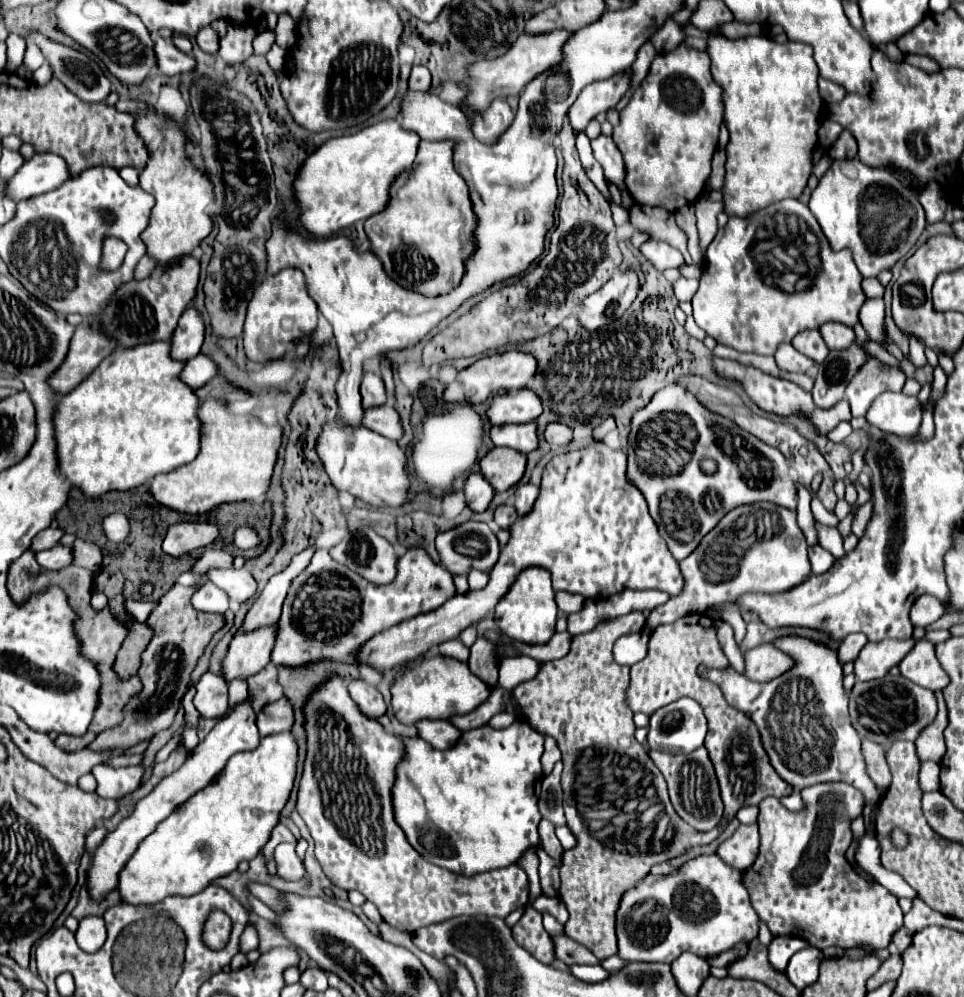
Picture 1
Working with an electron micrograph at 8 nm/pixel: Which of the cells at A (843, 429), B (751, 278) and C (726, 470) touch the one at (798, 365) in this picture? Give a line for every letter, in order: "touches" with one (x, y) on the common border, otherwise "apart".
A: apart
B: touches (779, 345)
C: apart

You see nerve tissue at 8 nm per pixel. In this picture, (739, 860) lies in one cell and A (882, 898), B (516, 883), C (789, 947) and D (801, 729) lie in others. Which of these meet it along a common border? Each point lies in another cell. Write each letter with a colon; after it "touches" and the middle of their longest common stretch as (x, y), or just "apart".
A: touches (758, 847)
B: apart
C: apart
D: apart

